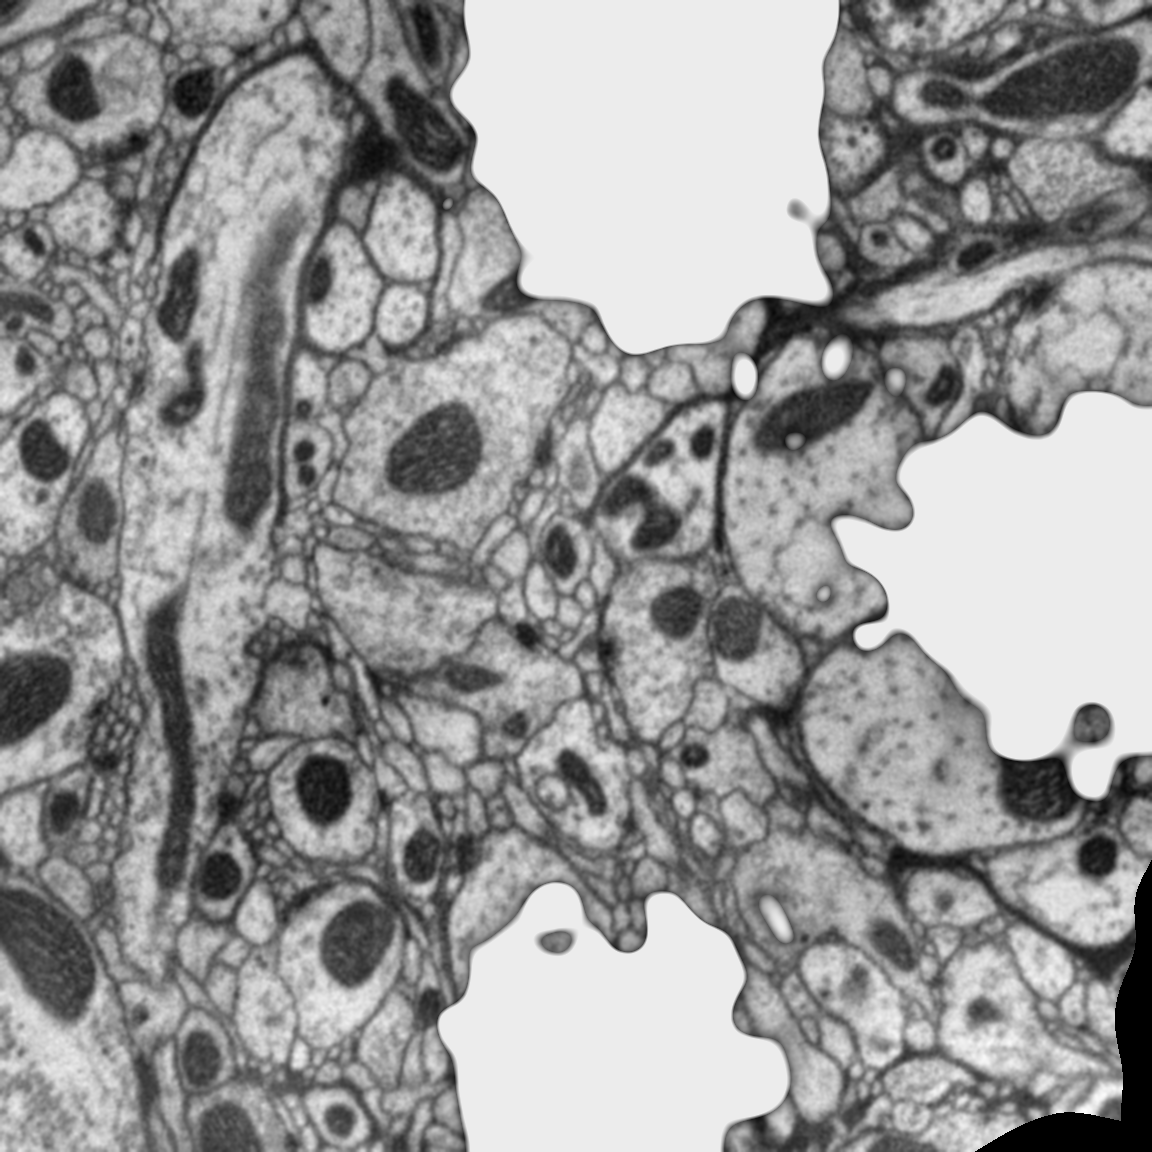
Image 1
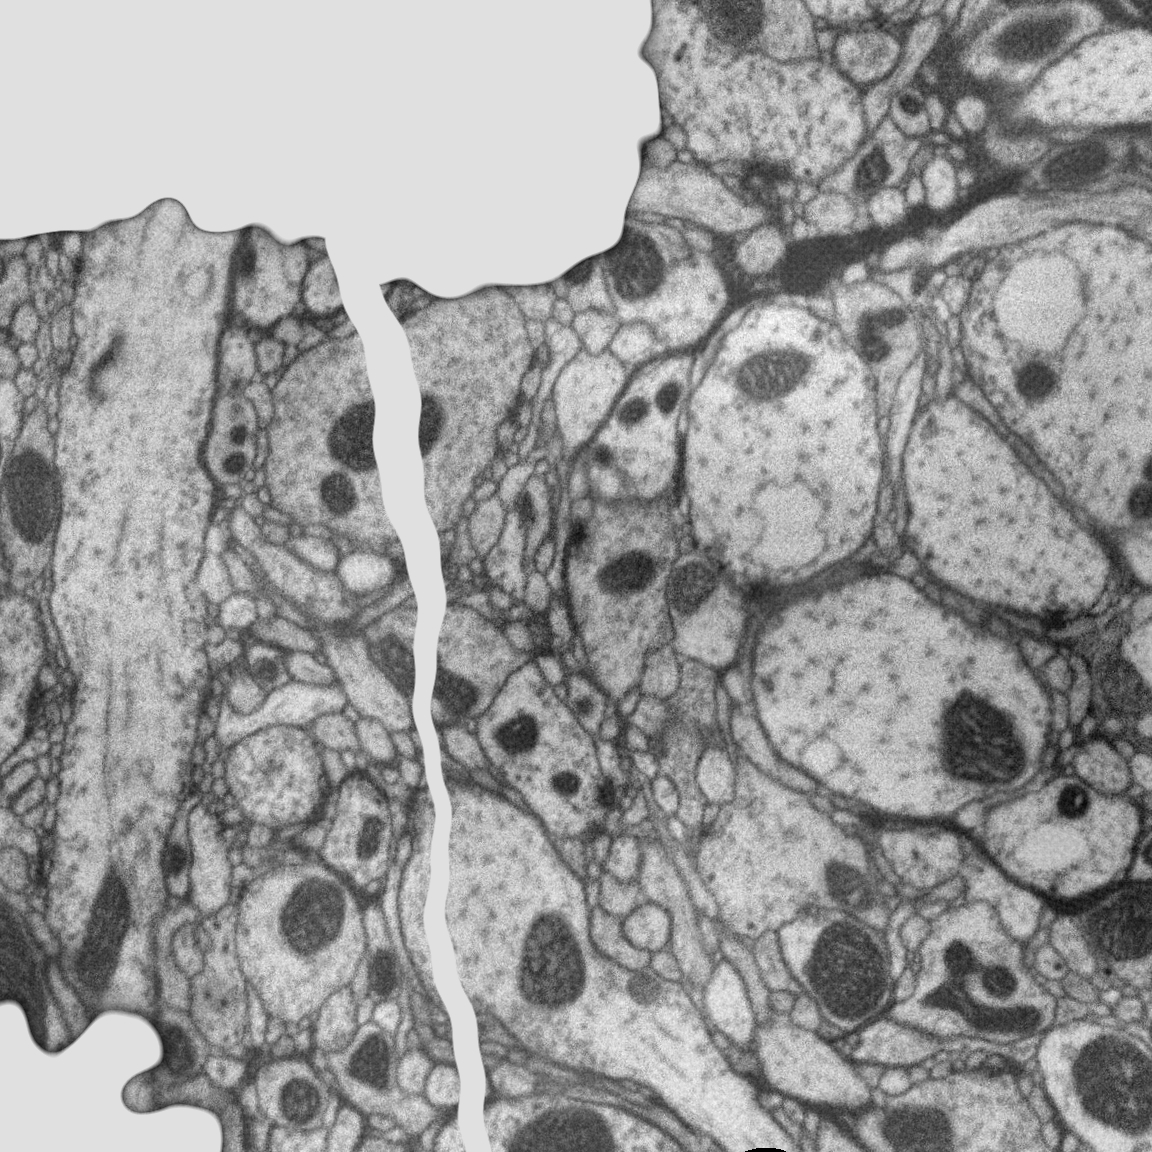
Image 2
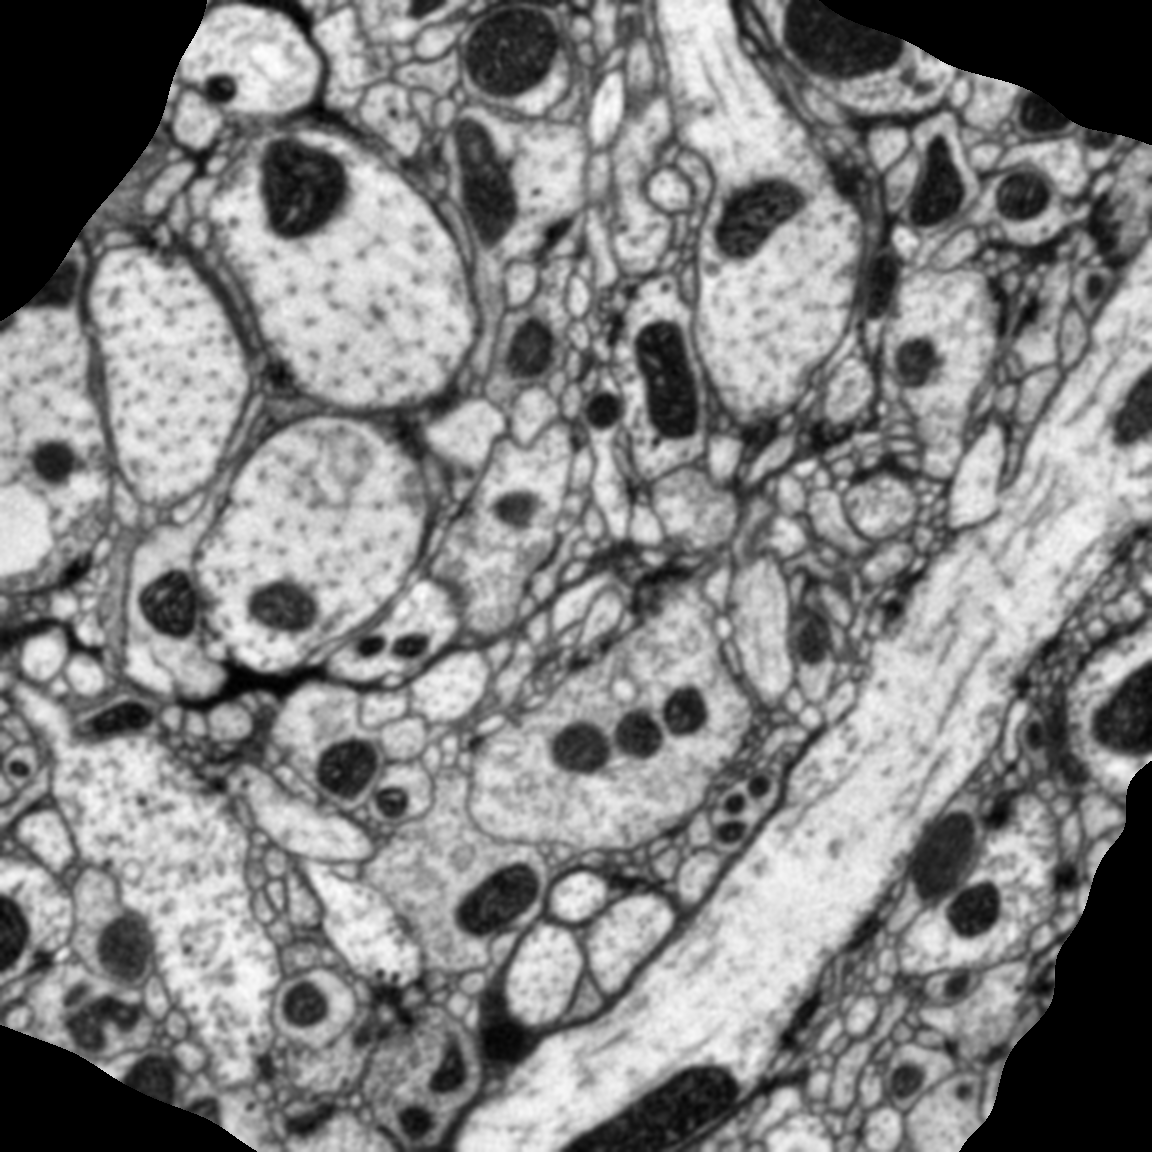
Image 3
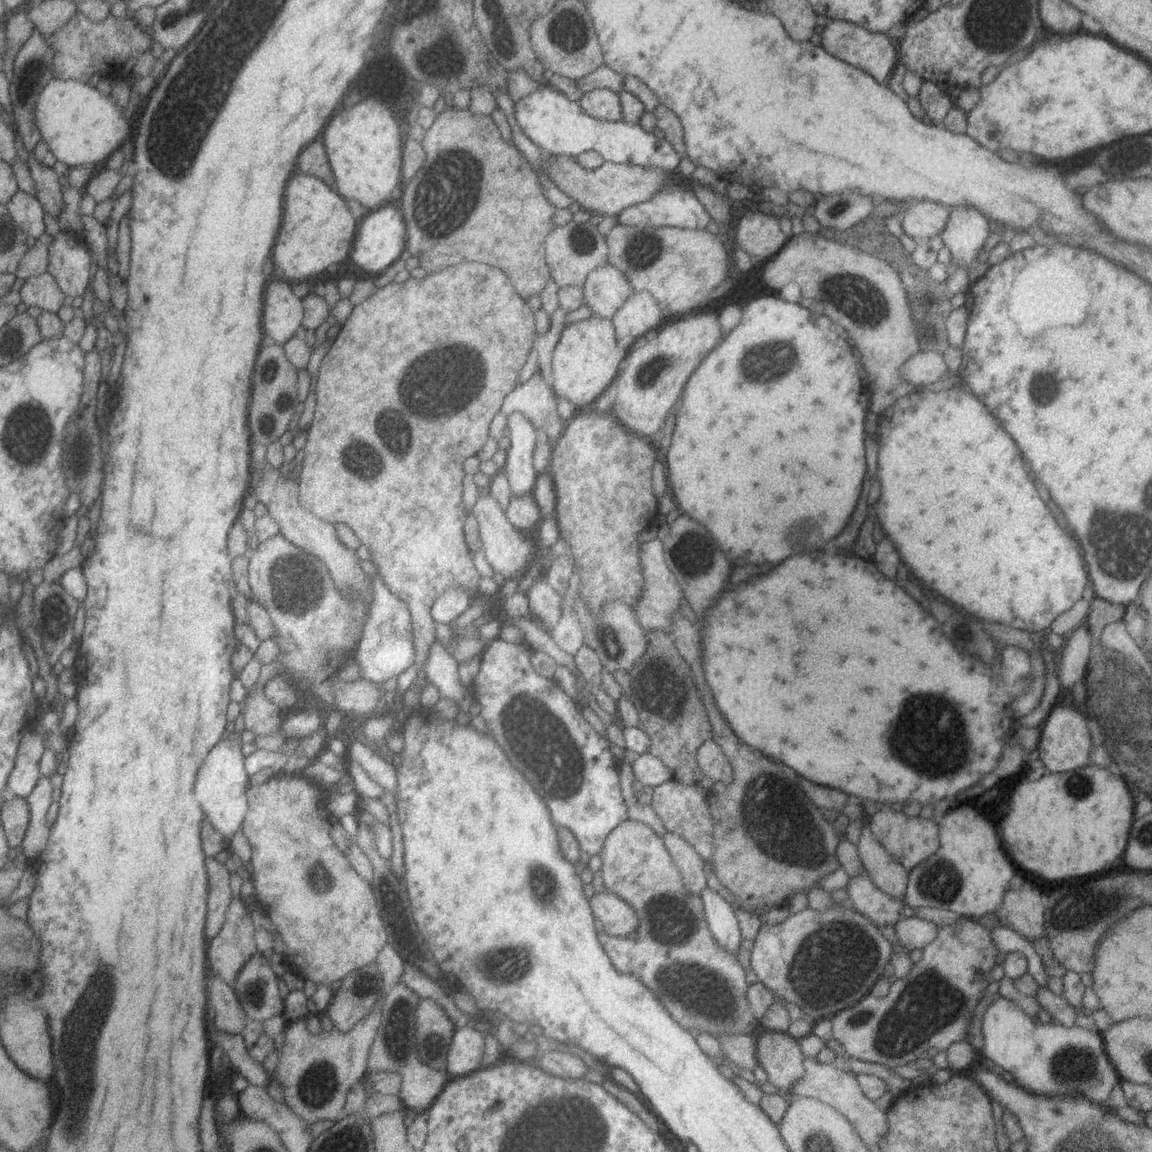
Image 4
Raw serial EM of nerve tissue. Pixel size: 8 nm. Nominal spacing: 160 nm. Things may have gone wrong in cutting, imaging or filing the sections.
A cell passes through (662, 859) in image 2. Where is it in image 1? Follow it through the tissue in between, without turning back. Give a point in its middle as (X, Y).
(660, 845)

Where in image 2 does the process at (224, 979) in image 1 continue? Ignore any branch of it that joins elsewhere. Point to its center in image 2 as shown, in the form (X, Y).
(191, 960)

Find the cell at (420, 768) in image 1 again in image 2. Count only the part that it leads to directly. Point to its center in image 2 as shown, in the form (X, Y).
(334, 731)

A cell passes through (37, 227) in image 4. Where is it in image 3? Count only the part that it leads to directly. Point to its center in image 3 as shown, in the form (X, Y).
(869, 1093)

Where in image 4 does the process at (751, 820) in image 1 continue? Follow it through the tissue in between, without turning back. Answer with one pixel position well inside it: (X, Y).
(711, 760)

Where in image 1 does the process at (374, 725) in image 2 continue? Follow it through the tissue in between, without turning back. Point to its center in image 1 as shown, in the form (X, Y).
(447, 780)

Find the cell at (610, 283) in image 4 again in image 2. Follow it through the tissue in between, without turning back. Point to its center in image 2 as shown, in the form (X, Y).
(596, 329)

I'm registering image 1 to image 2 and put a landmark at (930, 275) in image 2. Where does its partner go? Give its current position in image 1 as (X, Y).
(979, 316)

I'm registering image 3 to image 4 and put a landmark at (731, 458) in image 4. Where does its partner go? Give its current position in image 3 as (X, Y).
(357, 540)

